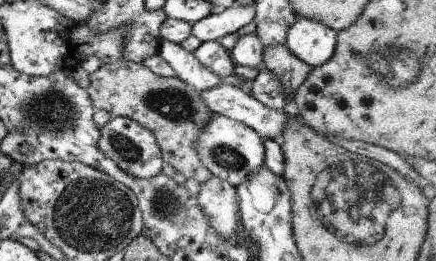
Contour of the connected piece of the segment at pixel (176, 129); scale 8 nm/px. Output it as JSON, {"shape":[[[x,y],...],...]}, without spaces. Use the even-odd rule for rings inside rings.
{"shape":[[[119,59],[102,63],[88,74],[89,85],[85,89],[97,111],[108,112],[112,117],[129,118],[139,126],[147,128],[161,152],[163,164],[171,166],[174,172],[193,178],[203,184],[212,174],[207,170],[195,150],[197,134],[209,122],[213,113],[198,95],[198,92],[177,77],[160,77],[146,66]]]}

